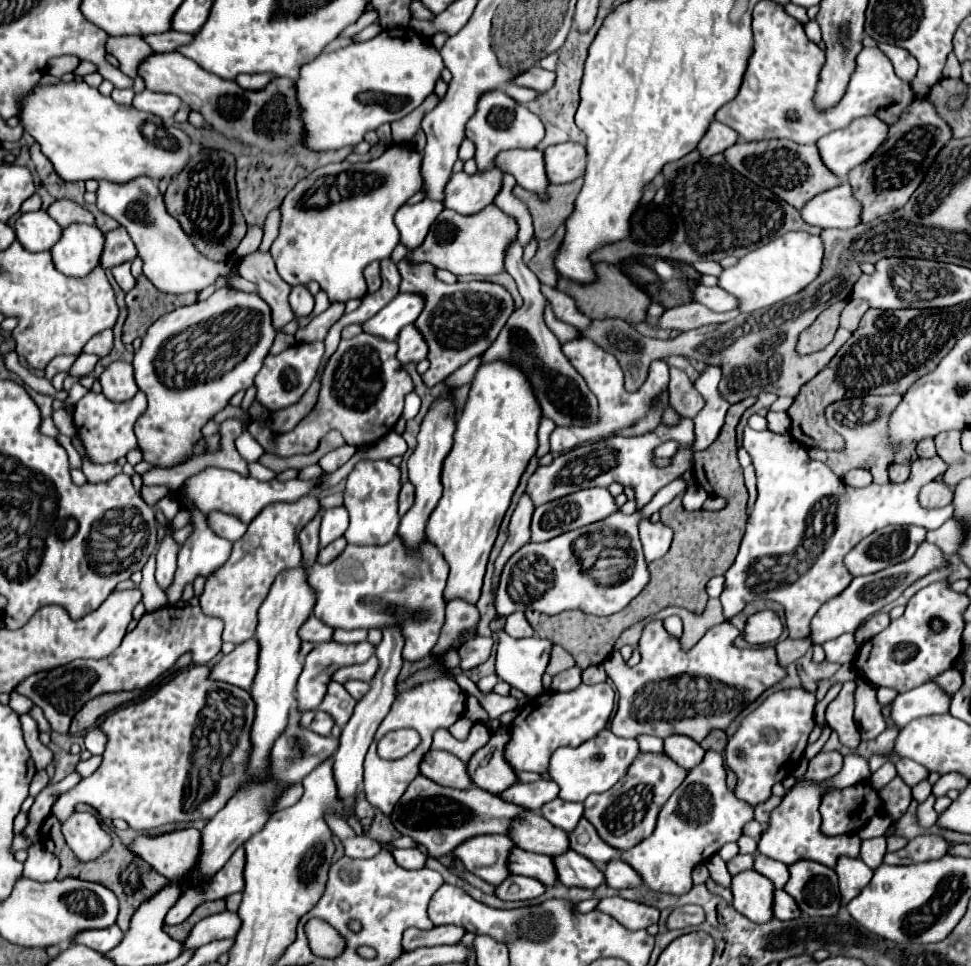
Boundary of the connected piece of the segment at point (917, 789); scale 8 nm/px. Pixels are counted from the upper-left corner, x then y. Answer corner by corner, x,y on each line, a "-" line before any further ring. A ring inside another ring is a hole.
923,779
923,781
919,781
913,787
913,799
917,799
919,803
923,803
927,799
927,795
931,795
931,783
929,783
929,779

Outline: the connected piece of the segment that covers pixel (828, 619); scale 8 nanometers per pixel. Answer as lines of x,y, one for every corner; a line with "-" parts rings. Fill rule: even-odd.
923,541
921,547
915,551
915,555
911,559
907,559
907,561
903,561
899,565
891,565
885,571
867,575
867,577
857,577
857,579
853,579
849,583
849,587
843,593
839,593
833,599
825,601
821,605
821,609
817,611
817,615
811,619
809,639
813,643
825,643
825,641
835,639
835,637
839,637
843,633
853,633
863,619
877,613
879,609
883,609
891,601
895,601
917,579
921,579
921,577
925,577
925,575
929,575
933,571
939,571
939,569
943,569
947,565
949,565
949,559
945,557
945,553
941,549
937,549
933,543

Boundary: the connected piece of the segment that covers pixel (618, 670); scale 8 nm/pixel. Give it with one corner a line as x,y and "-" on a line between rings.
649,621
637,643
641,653
639,665
627,667
617,651
603,663
619,695
609,729
617,737
655,735
665,739
677,733
689,735
697,743
711,729
727,729
749,701
785,677
775,647
737,649
733,645
735,637
737,629
725,621
709,627
691,651
683,651
679,639
665,631
663,621

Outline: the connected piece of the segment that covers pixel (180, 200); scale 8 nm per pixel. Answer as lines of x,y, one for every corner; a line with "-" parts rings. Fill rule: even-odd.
205,135
205,139
197,141
197,147
191,149
187,165
171,177
165,191
165,207
175,219
179,219
183,231
187,231
197,251
209,259
227,259
245,237
247,223
239,207
231,207
237,205
235,155
213,147
209,137
211,135

